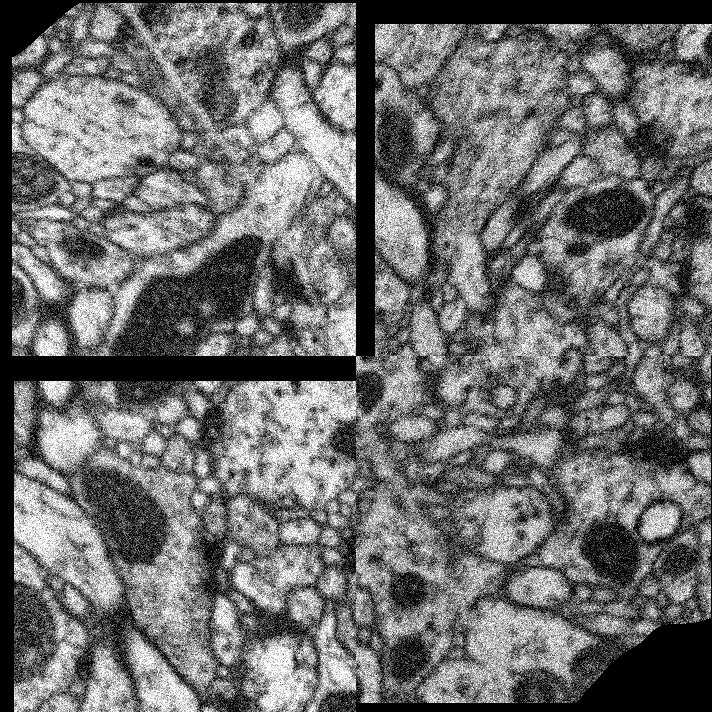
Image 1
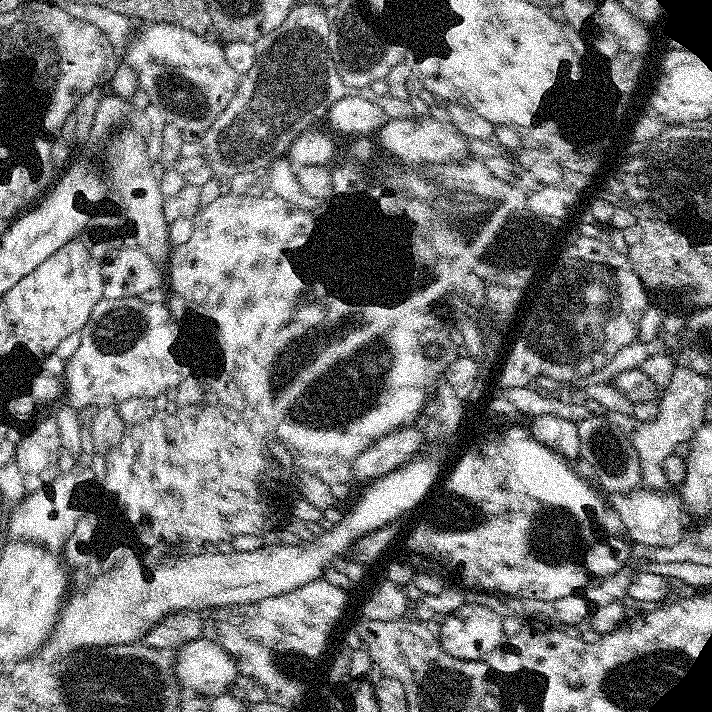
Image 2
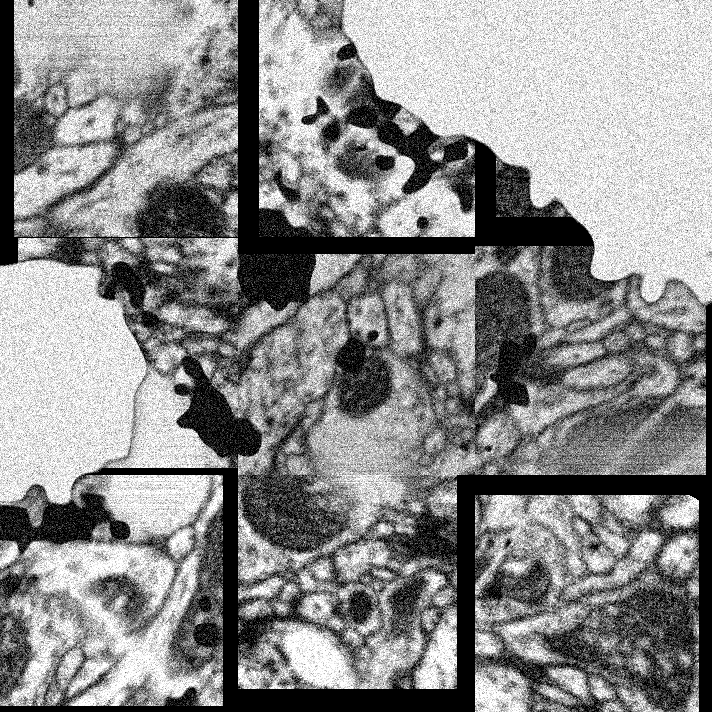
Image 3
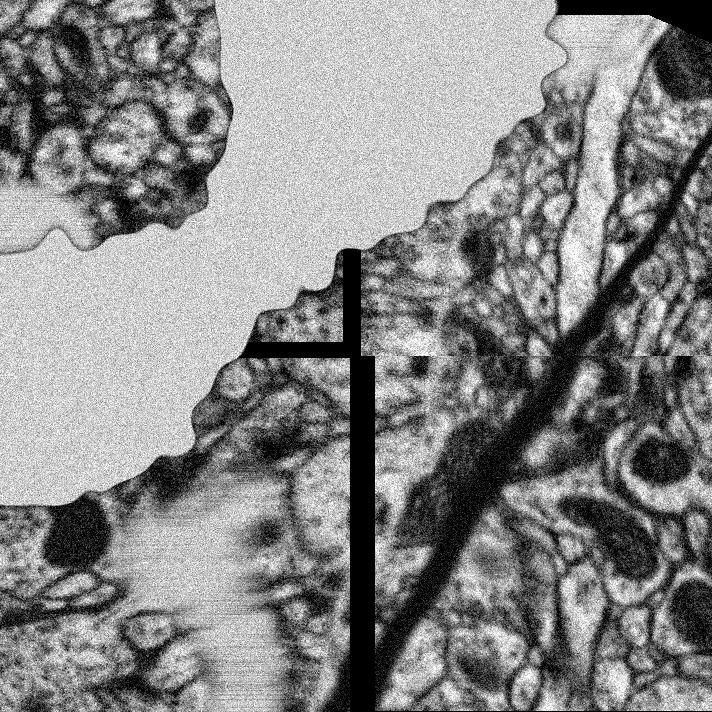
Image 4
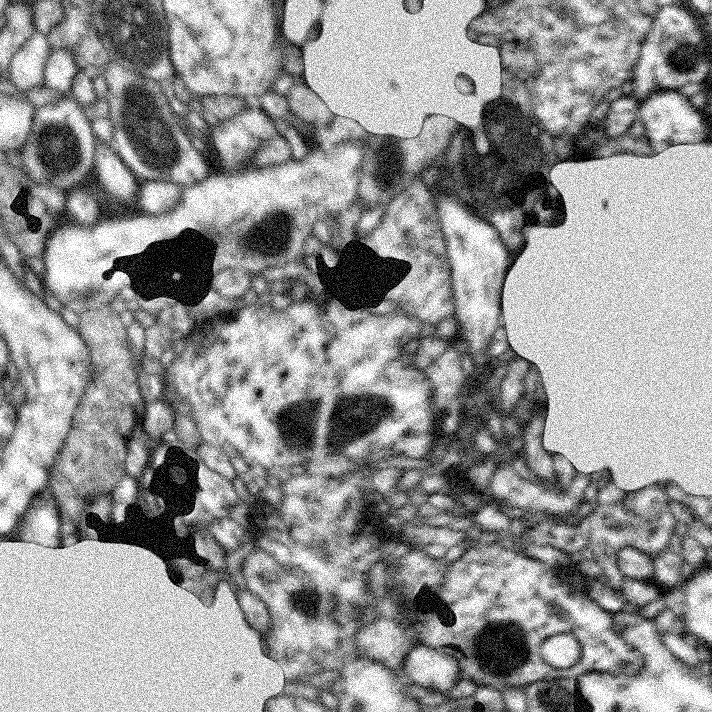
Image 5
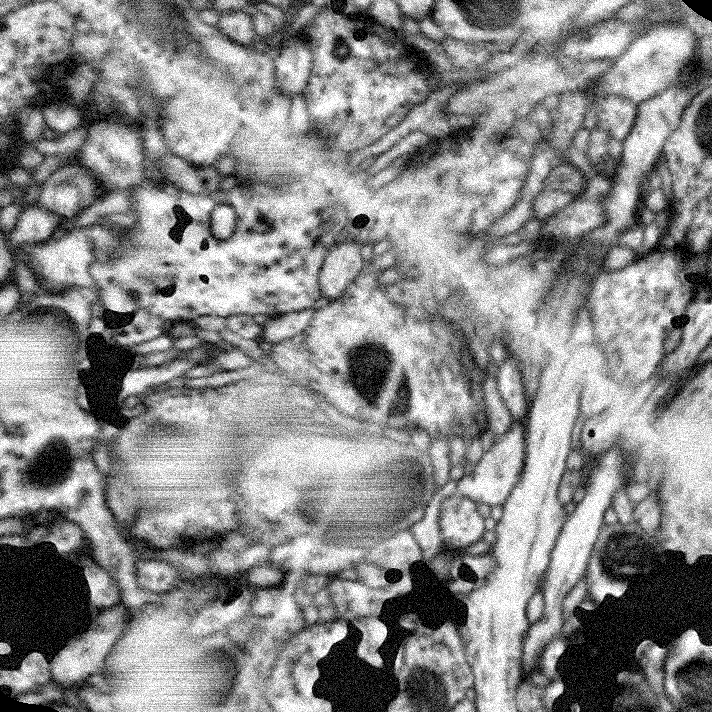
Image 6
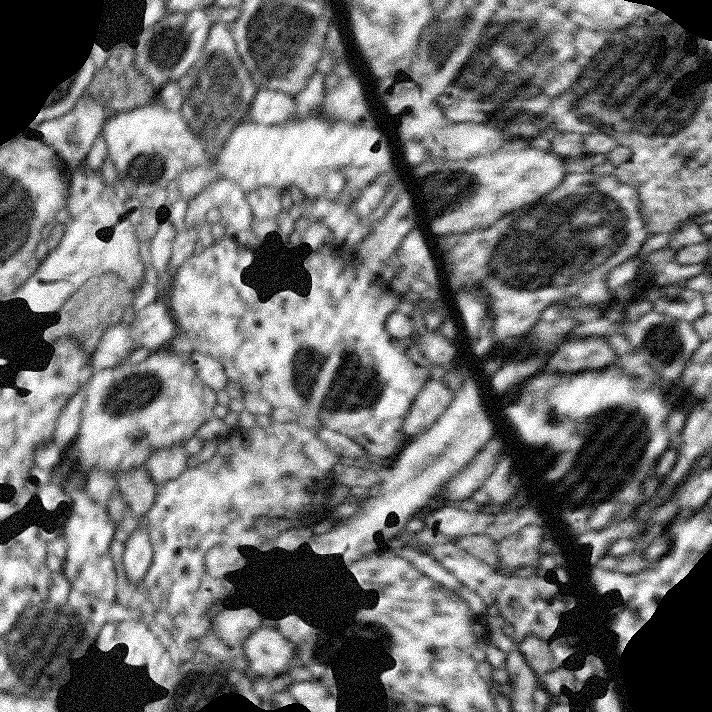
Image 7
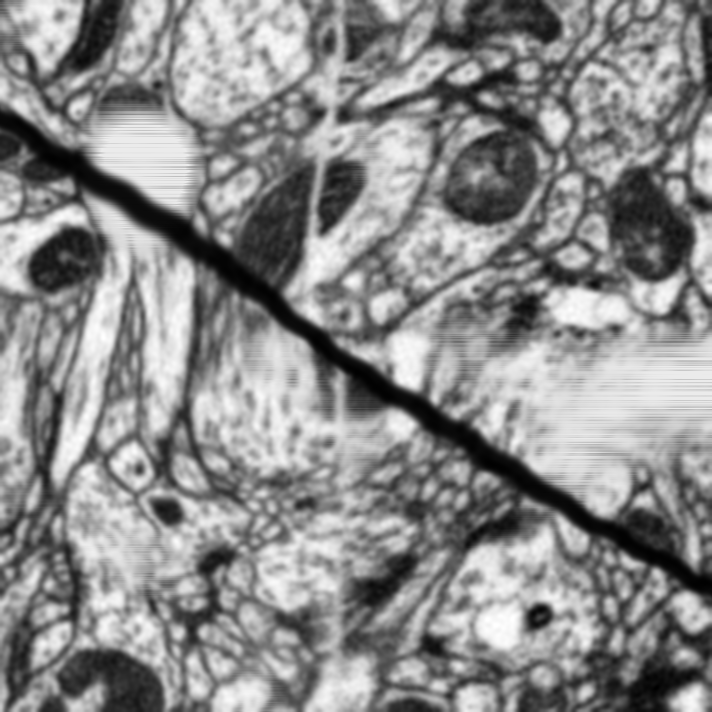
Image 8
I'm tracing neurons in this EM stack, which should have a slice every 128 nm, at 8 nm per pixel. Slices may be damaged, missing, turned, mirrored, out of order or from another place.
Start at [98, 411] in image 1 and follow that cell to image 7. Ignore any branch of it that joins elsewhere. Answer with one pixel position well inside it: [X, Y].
[230, 200]

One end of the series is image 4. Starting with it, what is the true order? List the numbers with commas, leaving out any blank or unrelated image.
4, 6, 8, 3, 2, 7, 5, 1

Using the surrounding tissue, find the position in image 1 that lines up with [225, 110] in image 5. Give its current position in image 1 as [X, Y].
[139, 190]

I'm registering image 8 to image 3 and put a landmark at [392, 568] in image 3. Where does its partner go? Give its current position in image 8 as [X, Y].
[606, 180]

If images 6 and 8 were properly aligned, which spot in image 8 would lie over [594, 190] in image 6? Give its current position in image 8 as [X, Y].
[217, 601]

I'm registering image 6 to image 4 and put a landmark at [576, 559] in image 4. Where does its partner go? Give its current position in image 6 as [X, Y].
[529, 619]

